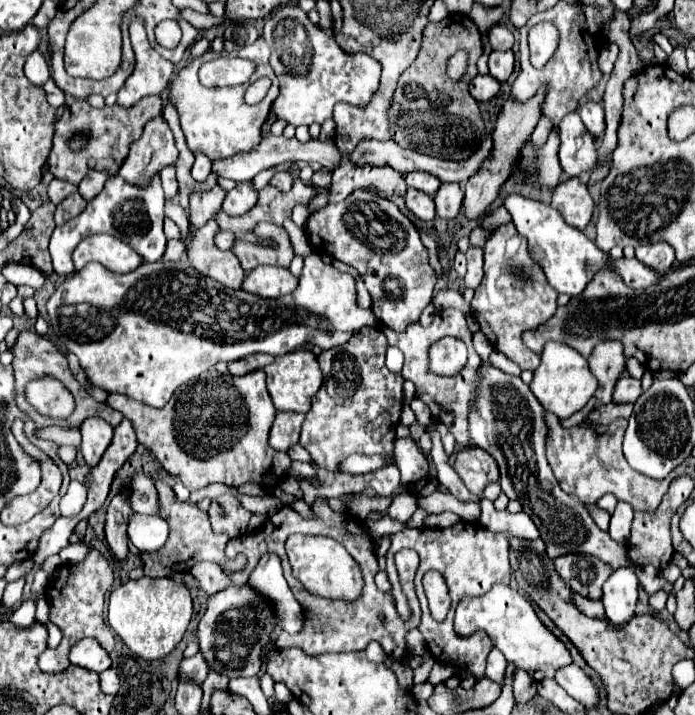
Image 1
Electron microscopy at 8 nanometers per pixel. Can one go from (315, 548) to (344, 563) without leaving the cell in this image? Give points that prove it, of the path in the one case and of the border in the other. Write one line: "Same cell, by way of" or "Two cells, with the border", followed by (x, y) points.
Same cell, by way of (330, 560)

